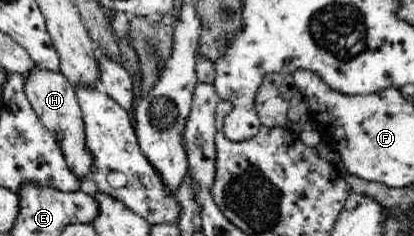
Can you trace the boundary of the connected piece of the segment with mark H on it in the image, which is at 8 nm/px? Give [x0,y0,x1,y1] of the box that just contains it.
[24,67,93,178]

